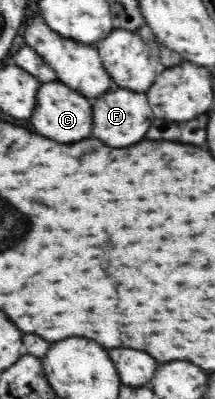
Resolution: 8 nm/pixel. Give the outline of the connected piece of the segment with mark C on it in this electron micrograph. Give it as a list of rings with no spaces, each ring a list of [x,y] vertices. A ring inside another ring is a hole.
[[[48,82],[40,86],[38,102],[36,102],[34,114],[30,116],[30,124],[34,126],[38,134],[50,140],[56,140],[62,144],[80,142],[82,138],[88,138],[92,132],[92,106],[84,96],[70,90],[68,86],[58,84],[58,82]]]

